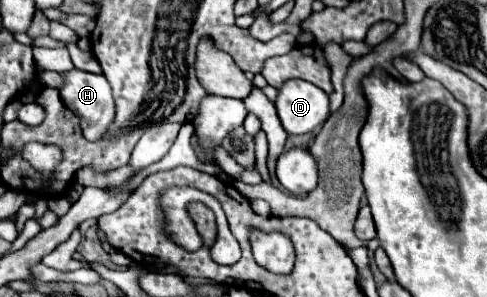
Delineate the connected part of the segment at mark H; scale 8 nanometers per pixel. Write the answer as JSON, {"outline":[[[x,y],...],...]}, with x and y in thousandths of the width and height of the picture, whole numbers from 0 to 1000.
{"outline":[[[146,232],[133,246],[133,286],[125,293],[125,333],[146,367],[170,428],[170,455],[183,475],[203,475],[220,448],[228,401],[236,401],[236,360],[228,293],[211,253]]]}

